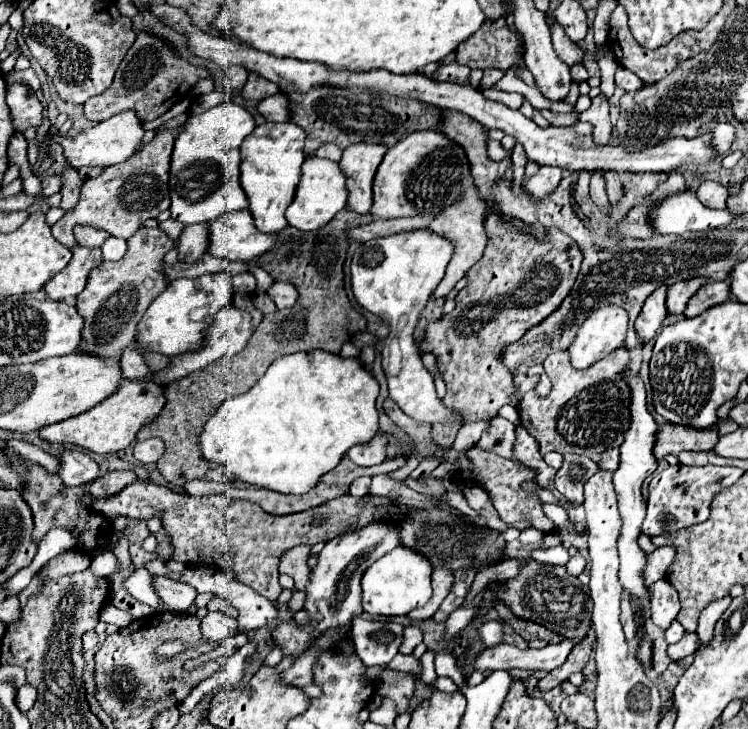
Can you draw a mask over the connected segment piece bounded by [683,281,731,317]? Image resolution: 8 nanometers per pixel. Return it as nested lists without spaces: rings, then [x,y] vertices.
[[[711,281],[711,283],[705,283],[687,303],[685,307],[685,317],[697,317],[699,313],[703,313],[705,309],[717,305],[717,303],[723,303],[731,297],[729,293],[729,285],[725,281]]]

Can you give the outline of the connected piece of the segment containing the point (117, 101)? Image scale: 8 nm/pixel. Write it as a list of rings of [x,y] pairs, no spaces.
[[[139,33],[135,43],[119,63],[111,87],[105,93],[89,99],[83,105],[83,113],[89,121],[101,123],[121,111],[133,109],[139,121],[153,121],[169,111],[175,103],[179,103],[189,93],[189,89],[207,75],[209,73],[203,67],[193,67],[191,63],[177,57],[163,39],[149,33]]]

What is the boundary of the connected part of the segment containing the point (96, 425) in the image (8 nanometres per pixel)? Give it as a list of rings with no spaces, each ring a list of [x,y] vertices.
[[[123,381],[117,389],[117,393],[109,395],[107,399],[103,399],[99,405],[95,405],[93,409],[65,419],[61,423],[43,427],[39,431],[41,439],[49,441],[49,443],[59,443],[59,445],[75,445],[81,447],[85,451],[91,453],[117,453],[127,449],[133,441],[137,431],[151,423],[153,417],[157,417],[157,413],[161,413],[161,405],[165,405],[165,397],[163,397],[163,387],[155,385],[155,383],[145,383],[145,381]]]

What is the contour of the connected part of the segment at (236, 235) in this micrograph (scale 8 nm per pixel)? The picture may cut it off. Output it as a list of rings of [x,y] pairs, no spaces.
[[[249,211],[225,213],[219,219],[211,221],[207,227],[207,253],[229,263],[249,263],[257,259],[261,253],[267,253],[273,247],[273,241],[277,239],[265,237],[265,233],[257,233],[257,227],[253,225],[253,217]]]

